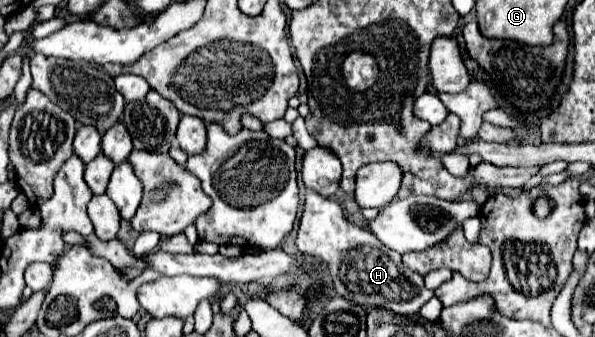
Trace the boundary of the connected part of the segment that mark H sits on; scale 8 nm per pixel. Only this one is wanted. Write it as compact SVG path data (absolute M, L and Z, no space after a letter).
M306 191L304 211L296 235L296 247L302 255L326 263L336 293L342 299L370 309L386 309L394 315L416 315L416 311L434 295L426 289L424 277L410 271L396 251L390 251L370 231L346 221L340 205L314 191Z

